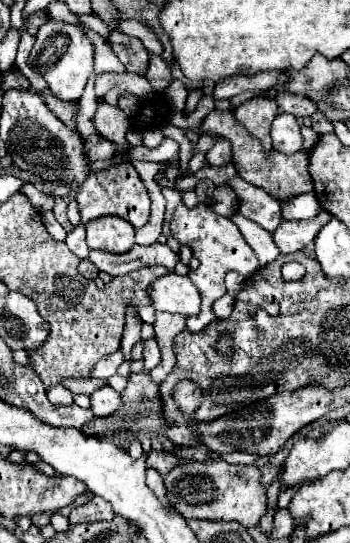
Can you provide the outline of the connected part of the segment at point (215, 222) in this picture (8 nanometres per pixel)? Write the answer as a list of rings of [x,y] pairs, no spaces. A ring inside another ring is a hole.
[[[180,202],[172,214],[170,232],[181,245],[189,246],[193,255],[200,262],[200,266],[196,270],[188,272],[188,276],[194,282],[194,286],[200,290],[202,310],[198,316],[188,318],[188,330],[190,332],[202,332],[210,322],[218,320],[214,310],[212,310],[212,304],[226,294],[226,284],[224,284],[226,272],[234,270],[238,274],[250,276],[260,268],[260,264],[258,264],[258,258],[254,256],[254,250],[242,238],[238,226],[230,218],[214,214],[214,210],[210,210],[208,202],[200,202],[192,210],[186,208],[184,202]]]

